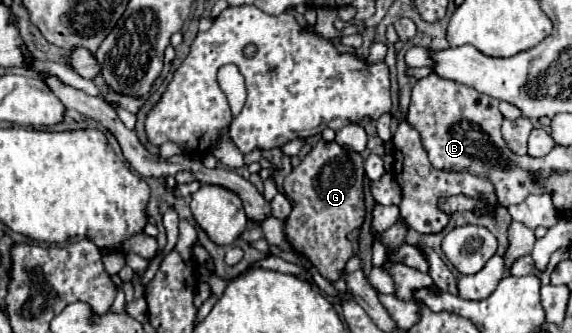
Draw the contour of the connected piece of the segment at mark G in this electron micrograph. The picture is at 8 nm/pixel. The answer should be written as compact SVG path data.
M318 141L312 151L302 159L302 163L292 169L292 173L284 181L284 193L294 203L292 213L284 221L286 227L286 241L290 247L300 255L308 257L310 263L320 271L322 277L328 281L338 281L344 273L344 267L348 259L354 255L352 241L348 239L348 233L354 229L360 229L366 217L366 205L364 205L364 169L362 169L362 155L354 151L342 149L338 143L326 143Z

